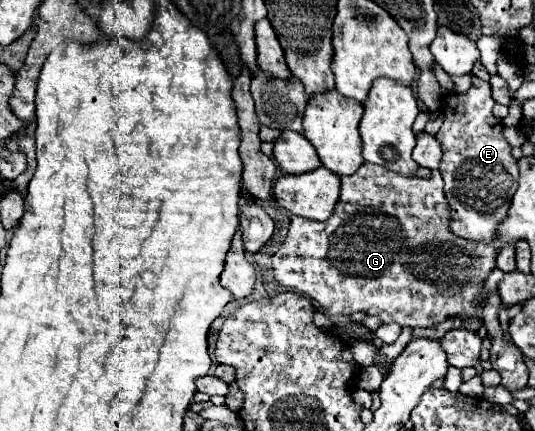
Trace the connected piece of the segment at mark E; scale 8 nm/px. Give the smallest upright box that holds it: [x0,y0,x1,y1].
[436,78,518,244]

